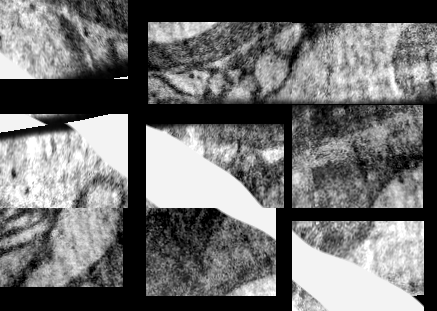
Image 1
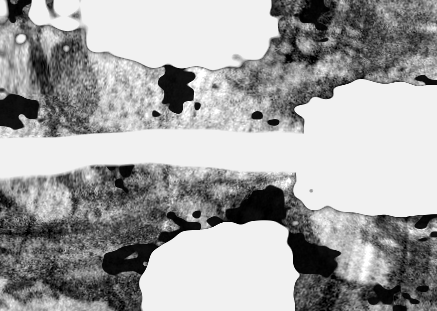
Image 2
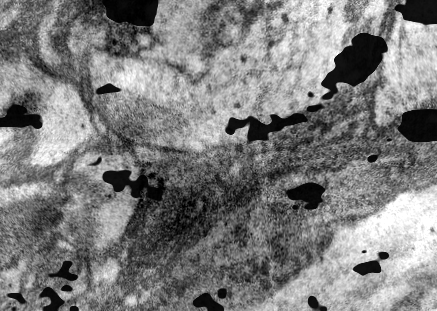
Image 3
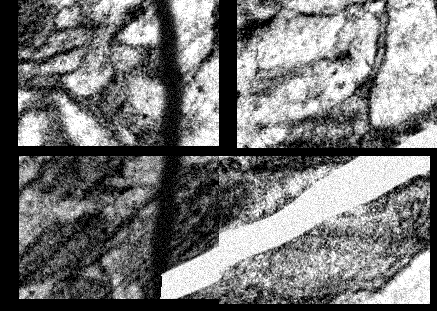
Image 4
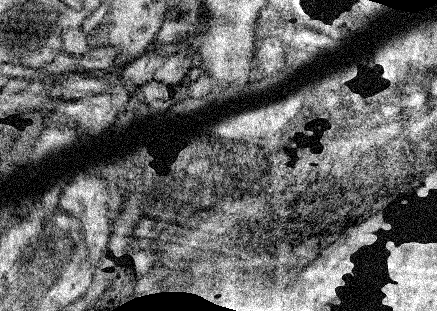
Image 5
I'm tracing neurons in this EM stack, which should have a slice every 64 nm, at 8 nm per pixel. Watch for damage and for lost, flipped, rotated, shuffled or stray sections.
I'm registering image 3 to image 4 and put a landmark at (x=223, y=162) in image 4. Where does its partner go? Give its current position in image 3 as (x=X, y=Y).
(x=240, y=151)

